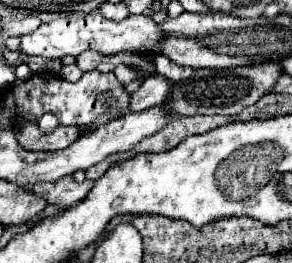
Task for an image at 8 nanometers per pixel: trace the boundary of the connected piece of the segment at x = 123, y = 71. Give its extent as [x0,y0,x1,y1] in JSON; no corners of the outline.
[114,64,142,84]

